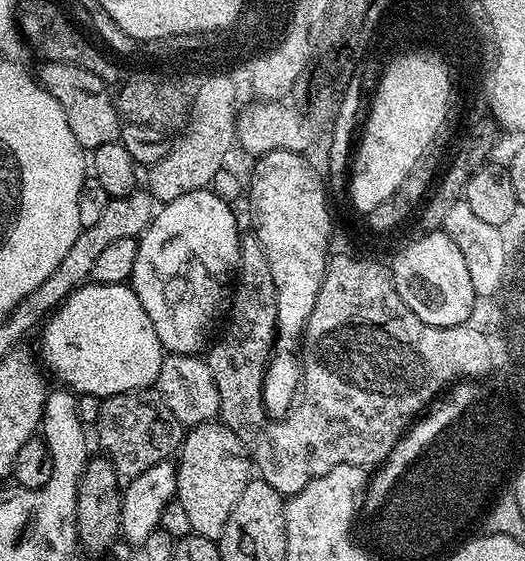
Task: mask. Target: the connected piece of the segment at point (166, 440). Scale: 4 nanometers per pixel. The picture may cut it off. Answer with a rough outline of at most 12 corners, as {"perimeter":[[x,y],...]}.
{"perimeter":[[154,389],[103,399],[98,443],[124,485],[181,448]]}

